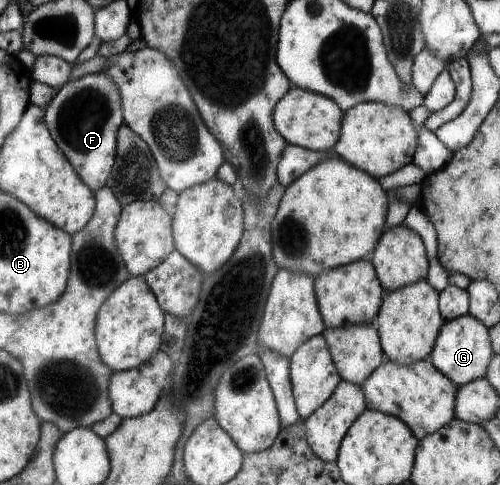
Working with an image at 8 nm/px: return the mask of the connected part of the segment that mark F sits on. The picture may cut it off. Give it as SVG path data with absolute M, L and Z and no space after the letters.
M103 72L87 74L59 87L44 111L45 122L55 144L73 165L81 180L94 193L105 187L115 162L117 132L125 122L117 86Z

